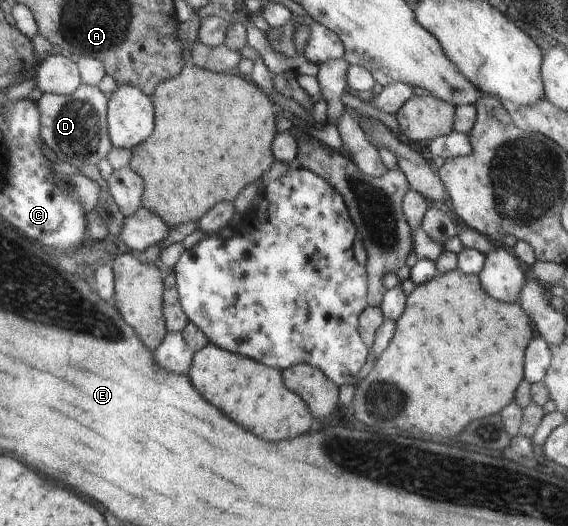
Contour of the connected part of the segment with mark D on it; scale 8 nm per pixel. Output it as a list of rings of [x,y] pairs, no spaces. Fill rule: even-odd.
[[[81,83],[72,95],[43,93],[37,103],[40,112],[40,135],[49,148],[52,148],[58,158],[75,166],[98,164],[111,150],[105,114],[107,96],[97,85]]]

